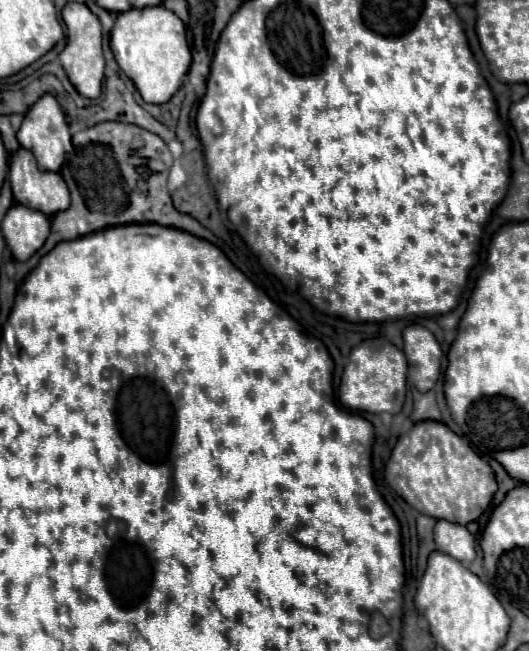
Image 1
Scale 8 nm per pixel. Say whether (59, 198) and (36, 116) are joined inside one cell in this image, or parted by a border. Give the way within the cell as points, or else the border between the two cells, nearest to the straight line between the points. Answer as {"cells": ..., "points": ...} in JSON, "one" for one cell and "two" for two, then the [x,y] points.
{"cells":"two","points":[[21,147],[26,148],[26,150],[29,150],[34,155],[34,158],[36,159],[36,162],[38,163],[40,170],[59,172]]}

